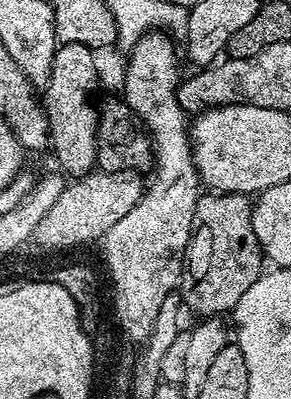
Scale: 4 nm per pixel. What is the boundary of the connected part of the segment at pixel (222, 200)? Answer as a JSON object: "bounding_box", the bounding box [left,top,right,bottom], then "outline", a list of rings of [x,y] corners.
{"bounding_box":[186,193,266,319],"outline":[[[203,193],[196,206],[196,225],[188,241],[186,274],[196,283],[188,290],[188,306],[201,319],[224,316],[235,311],[238,300],[258,280],[266,259],[252,223],[253,203],[239,193]]]}

